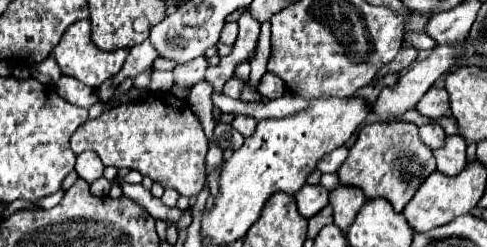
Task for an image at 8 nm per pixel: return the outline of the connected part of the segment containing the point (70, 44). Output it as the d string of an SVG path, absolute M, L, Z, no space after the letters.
M79 20L79 22L71 24L69 30L63 34L61 42L57 44L57 48L53 50L53 56L57 58L61 72L81 80L83 84L87 84L91 88L97 88L111 76L115 76L121 70L121 64L125 64L127 54L129 54L129 48L121 48L121 50L113 50L113 52L105 52L105 50L97 48L91 40L91 22L89 20Z

